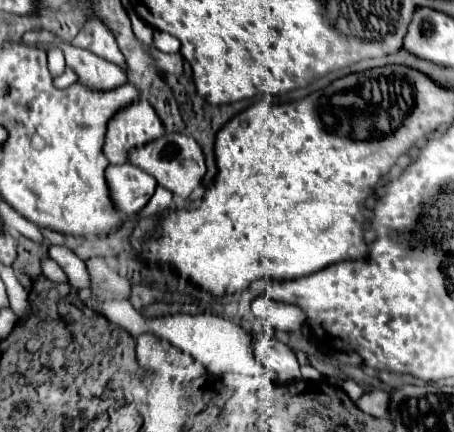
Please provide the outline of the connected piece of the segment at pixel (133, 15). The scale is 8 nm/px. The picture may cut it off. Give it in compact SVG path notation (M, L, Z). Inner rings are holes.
M133 9L128 10L128 14L132 30L134 35L136 35L136 39L138 39L138 43L142 47L150 47L152 45L152 33L154 33L154 29L150 29L150 25L144 23Z

